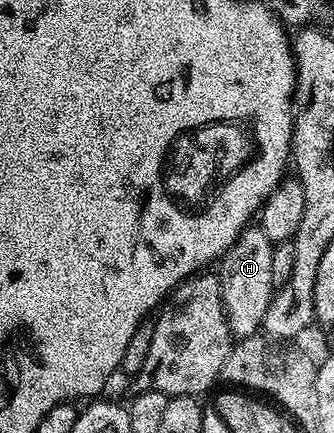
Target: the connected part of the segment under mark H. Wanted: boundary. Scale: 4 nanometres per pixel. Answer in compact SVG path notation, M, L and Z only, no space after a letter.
M262 226L244 228L235 245L222 256L222 264L219 289L231 335L235 338L256 335L263 327L263 319L277 287L273 282L273 245Z

